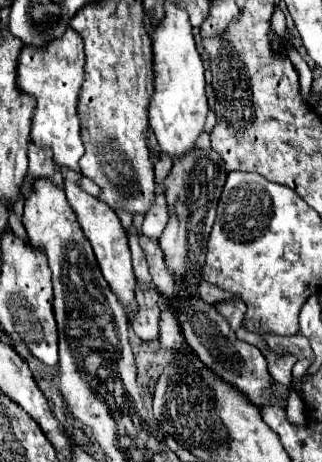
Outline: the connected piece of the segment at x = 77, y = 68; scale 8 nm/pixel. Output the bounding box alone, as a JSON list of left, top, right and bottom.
[17,27,85,169]

